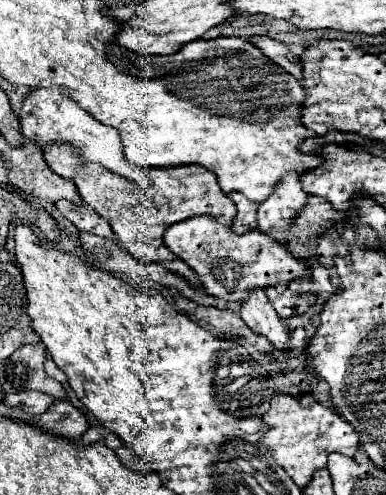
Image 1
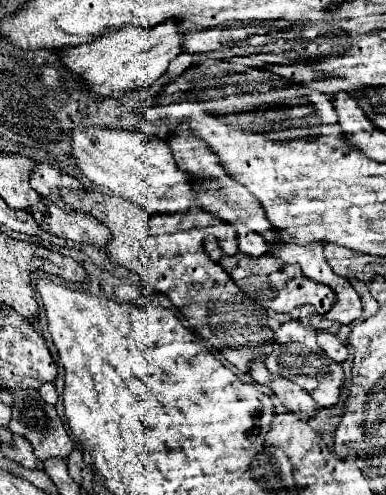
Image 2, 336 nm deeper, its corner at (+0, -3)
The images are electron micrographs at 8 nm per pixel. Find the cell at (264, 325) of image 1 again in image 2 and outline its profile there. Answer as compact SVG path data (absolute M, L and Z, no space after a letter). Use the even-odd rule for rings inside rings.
M286 321L280 325L278 331L274 331L272 341L272 353L264 357L264 365L270 369L270 373L278 373L296 385L300 385L304 391L312 395L312 399L320 407L336 405L340 399L340 387L344 381L344 373L340 363L332 361L316 343L316 331L312 327L304 327L300 321Z

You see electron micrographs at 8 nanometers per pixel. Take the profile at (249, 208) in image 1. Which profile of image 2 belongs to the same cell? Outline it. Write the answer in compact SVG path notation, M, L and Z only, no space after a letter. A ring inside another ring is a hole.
M242 241L238 247L240 247L242 253L252 255L252 257L258 257L258 255L264 255L266 253L268 243L266 241Z

